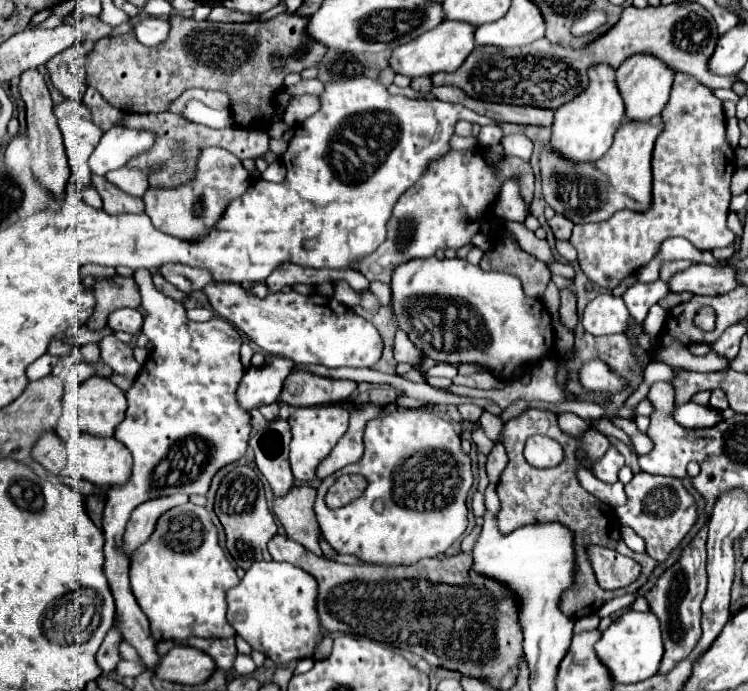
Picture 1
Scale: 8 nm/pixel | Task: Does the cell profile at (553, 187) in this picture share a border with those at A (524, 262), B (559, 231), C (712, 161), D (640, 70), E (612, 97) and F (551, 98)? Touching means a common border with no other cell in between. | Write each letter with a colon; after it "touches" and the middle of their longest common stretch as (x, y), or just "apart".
A: apart
B: touches (565, 217)
C: touches (651, 190)
D: touches (642, 121)
E: touches (587, 162)
F: apart

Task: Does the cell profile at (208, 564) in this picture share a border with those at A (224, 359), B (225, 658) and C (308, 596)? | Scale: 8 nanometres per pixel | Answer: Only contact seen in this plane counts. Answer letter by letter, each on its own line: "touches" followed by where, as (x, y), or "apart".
A: touches (137, 602)
B: touches (209, 638)
C: touches (226, 608)

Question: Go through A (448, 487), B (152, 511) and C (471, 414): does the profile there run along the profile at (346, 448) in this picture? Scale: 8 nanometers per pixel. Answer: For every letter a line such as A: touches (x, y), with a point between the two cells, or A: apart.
A: touches (362, 453)
B: apart
C: apart

